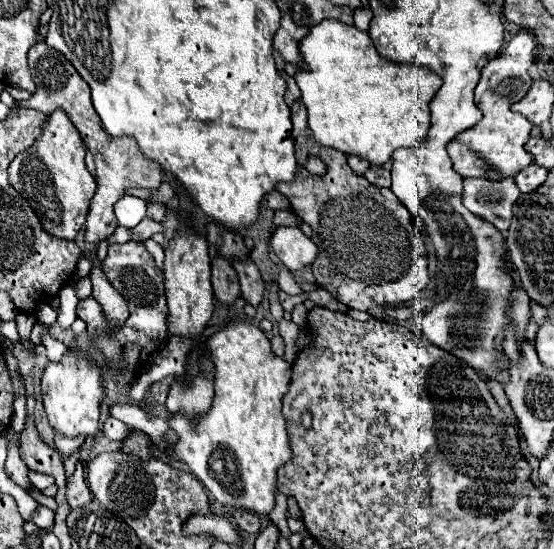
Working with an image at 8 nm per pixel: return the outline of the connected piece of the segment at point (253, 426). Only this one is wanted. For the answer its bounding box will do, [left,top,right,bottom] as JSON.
[108,322,294,516]

